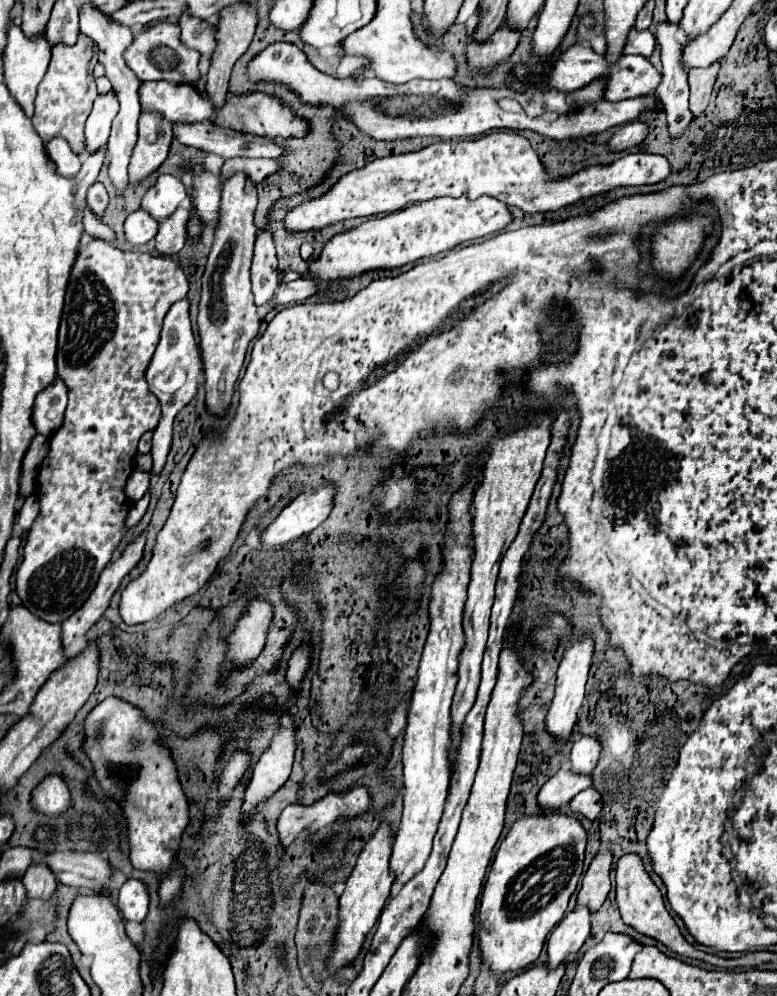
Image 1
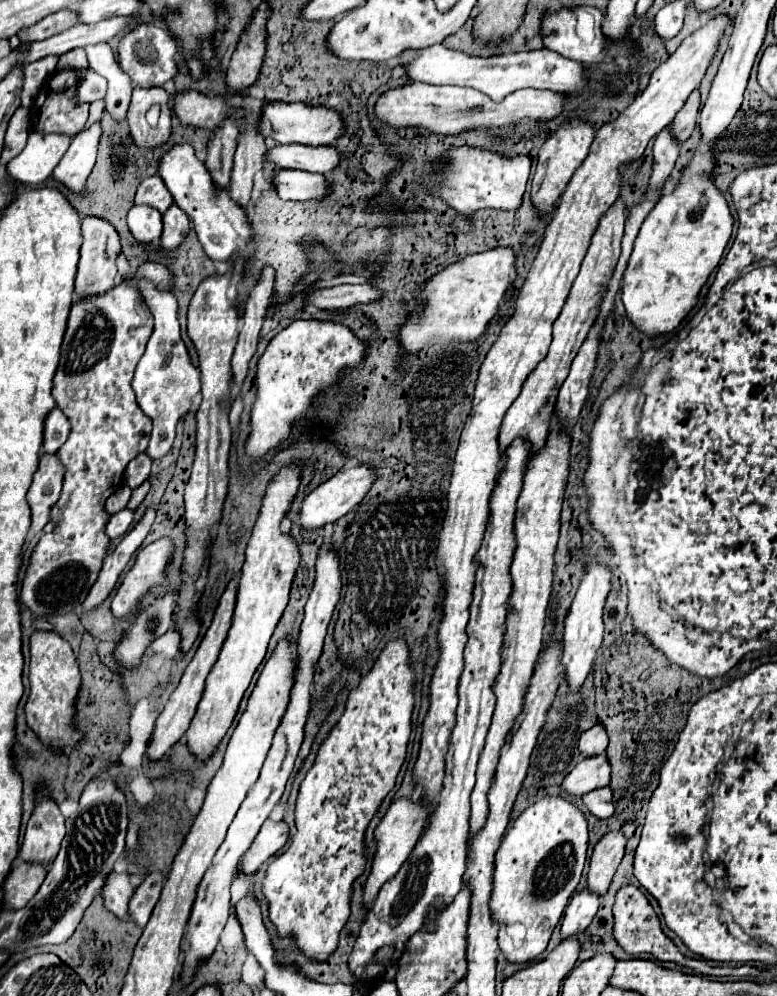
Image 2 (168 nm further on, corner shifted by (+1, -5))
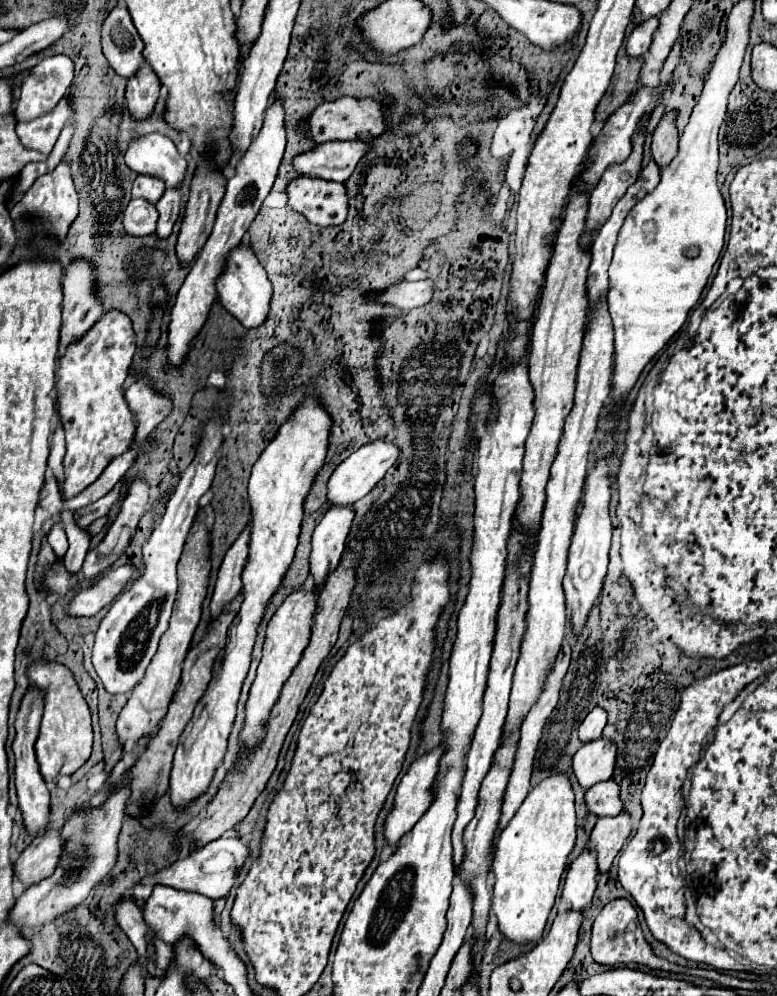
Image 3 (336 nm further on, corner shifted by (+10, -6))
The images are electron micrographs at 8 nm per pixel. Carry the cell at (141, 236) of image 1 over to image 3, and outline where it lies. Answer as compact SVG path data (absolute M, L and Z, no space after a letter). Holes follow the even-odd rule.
M133 199L123 215L123 227L133 237L145 237L155 233L157 209L145 199Z

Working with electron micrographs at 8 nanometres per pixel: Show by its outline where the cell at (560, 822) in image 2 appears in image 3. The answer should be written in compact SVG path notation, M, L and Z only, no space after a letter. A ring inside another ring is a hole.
M555 775L531 789L515 817L497 837L491 865L495 875L491 913L497 917L497 927L507 941L529 945L541 939L573 847L573 789L565 775Z

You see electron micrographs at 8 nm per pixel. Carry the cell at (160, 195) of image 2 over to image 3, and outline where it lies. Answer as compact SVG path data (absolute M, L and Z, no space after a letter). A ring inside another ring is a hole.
M137 175L137 179L133 181L133 191L131 191L133 199L143 197L149 203L155 205L161 199L163 193L165 193L165 183L161 179L147 177L147 175Z

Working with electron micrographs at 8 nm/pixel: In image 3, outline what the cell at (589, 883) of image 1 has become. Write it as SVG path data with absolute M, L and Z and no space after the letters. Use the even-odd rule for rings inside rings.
M619 813L617 817L603 817L597 821L589 839L589 851L595 851L597 855L599 873L609 871L615 855L621 851L629 833L631 825L627 813Z

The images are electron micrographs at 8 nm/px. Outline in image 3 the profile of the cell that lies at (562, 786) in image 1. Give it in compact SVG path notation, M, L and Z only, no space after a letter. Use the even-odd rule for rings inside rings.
M595 739L595 743L585 743L573 759L573 775L583 789L595 783L607 781L615 767L615 745L609 739Z

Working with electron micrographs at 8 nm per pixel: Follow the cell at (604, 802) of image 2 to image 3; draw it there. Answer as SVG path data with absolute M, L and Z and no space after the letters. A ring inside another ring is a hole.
M613 779L603 781L587 789L585 793L587 809L597 817L611 817L623 811L623 803L619 799L619 787Z

